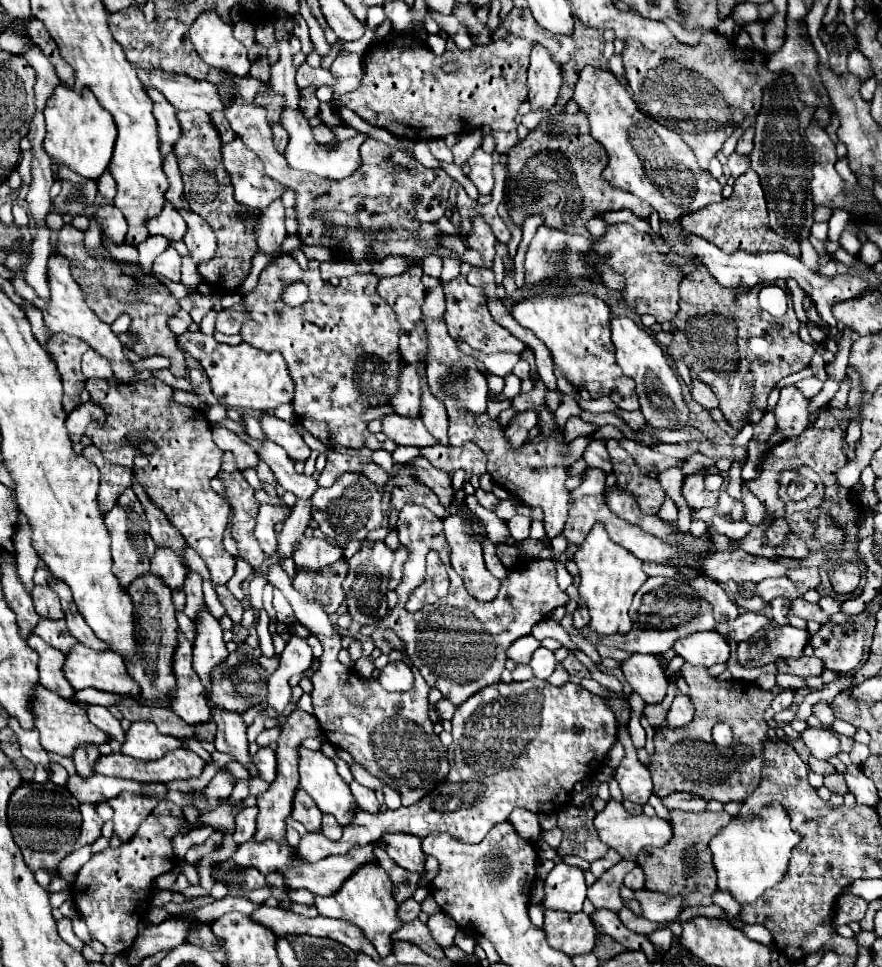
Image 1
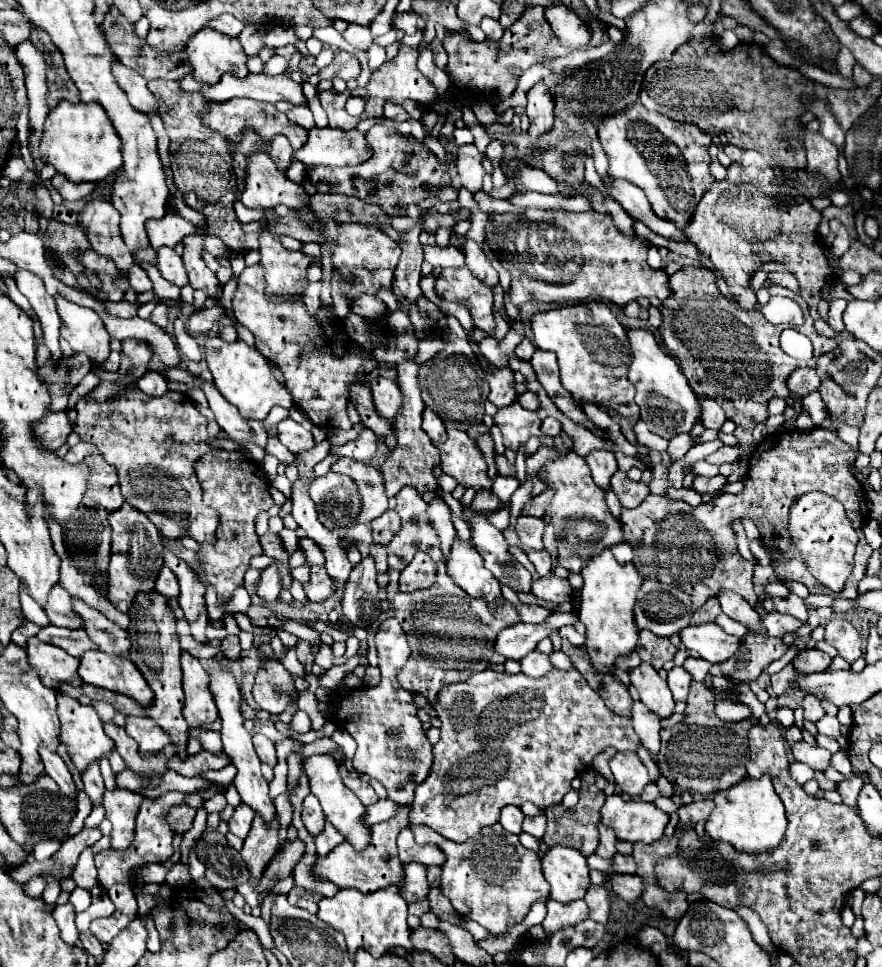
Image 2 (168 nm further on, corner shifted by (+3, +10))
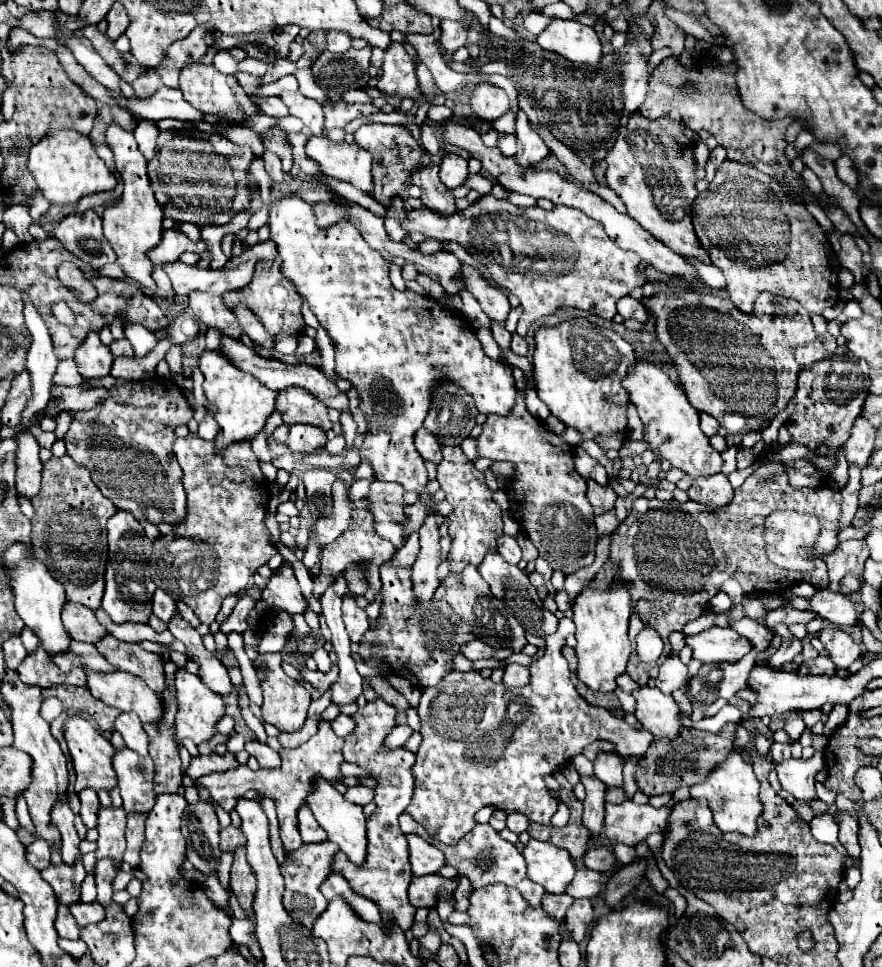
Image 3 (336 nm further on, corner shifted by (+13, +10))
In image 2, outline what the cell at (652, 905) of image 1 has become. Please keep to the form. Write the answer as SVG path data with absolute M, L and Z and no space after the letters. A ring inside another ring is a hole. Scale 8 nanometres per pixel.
M613 873L611 875L611 889L613 889L613 893L617 893L627 903L635 903L643 895L645 883L643 883L643 879L639 875L619 875L619 873Z

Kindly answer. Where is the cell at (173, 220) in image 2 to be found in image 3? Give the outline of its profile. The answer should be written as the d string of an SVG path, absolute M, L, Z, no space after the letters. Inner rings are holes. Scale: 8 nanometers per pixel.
M167 229L163 231L163 239L161 243L149 253L149 259L153 265L165 265L165 263L173 263L181 257L181 253L185 251L195 251L195 253L205 253L207 245L201 241L193 243L187 239L185 233L177 231L177 229Z

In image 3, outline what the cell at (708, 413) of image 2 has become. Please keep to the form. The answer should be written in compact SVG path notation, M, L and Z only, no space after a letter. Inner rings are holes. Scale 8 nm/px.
M701 413L701 429L703 429L703 433L705 433L707 437L713 437L713 435L717 433L717 429L719 429L719 423L717 423L717 419L713 419L711 415Z

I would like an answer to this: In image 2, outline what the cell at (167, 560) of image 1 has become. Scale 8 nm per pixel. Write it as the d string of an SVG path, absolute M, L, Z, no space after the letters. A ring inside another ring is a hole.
M161 567L159 575L157 575L157 581L155 581L155 589L157 589L161 595L165 595L167 599L179 595L177 577L173 575L173 571L169 571L169 567Z

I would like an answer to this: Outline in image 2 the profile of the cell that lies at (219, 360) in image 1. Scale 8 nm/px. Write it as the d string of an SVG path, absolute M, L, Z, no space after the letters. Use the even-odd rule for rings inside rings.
M219 335L207 337L205 339L205 361L213 375L213 383L215 383L217 391L225 399L229 399L229 403L233 403L241 411L243 417L265 419L269 409L275 405L281 405L287 409L293 407L293 399L291 399L287 387L283 387L275 379L269 361L261 355L261 351L257 351L257 347L251 347L245 341L227 343Z

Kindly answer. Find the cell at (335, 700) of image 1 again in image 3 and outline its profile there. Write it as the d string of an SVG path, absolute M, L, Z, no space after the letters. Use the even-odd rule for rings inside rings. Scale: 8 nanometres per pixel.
M375 699L373 703L367 703L365 707L361 707L353 715L357 725L345 737L343 755L345 755L345 761L361 765L367 771L371 771L373 779L377 781L377 789L375 789L377 809L367 821L369 847L367 847L365 867L357 867L343 853L339 853L339 855L335 855L333 871L339 871L349 881L351 889L357 895L373 899L377 903L383 919L387 917L389 927L397 925L399 929L407 931L407 929L411 929L413 919L415 919L415 907L409 903L409 897L407 897L407 887L411 883L413 873L411 873L411 865L409 865L407 839L401 833L397 819L407 809L407 805L411 803L411 797L413 797L411 767L415 763L415 755L401 749L401 747L395 749L395 751L385 751L383 749L383 739L387 737L387 733L395 725L395 715L397 715L395 707L391 707L389 703L385 703L381 699Z

